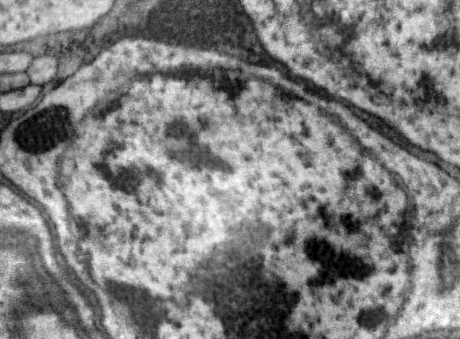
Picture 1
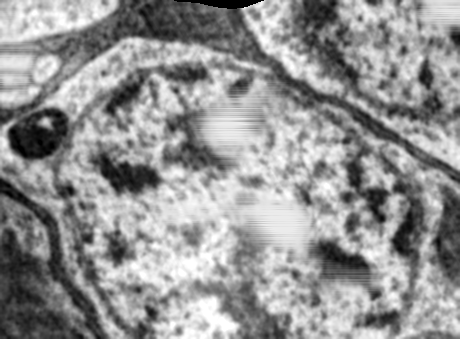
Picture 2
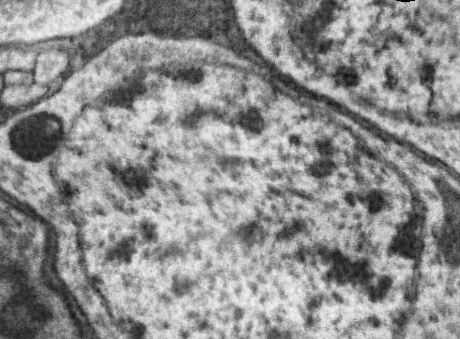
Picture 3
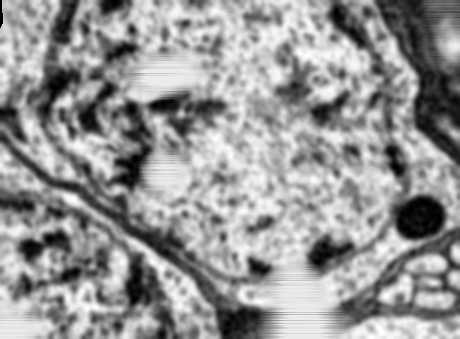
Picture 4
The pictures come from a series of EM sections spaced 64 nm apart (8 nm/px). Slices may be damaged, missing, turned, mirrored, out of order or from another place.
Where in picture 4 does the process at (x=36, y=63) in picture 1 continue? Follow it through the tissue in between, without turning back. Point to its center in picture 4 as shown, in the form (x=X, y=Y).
(x=398, y=291)

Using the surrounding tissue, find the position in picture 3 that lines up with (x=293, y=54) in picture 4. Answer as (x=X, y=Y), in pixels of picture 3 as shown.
(x=177, y=290)

